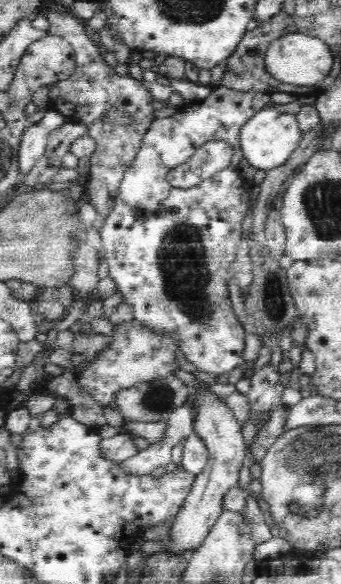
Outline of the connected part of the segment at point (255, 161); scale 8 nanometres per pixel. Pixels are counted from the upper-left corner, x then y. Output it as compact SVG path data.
M273 106L256 110L239 127L239 149L243 157L253 168L265 172L287 162L302 138L296 115L277 112Z

